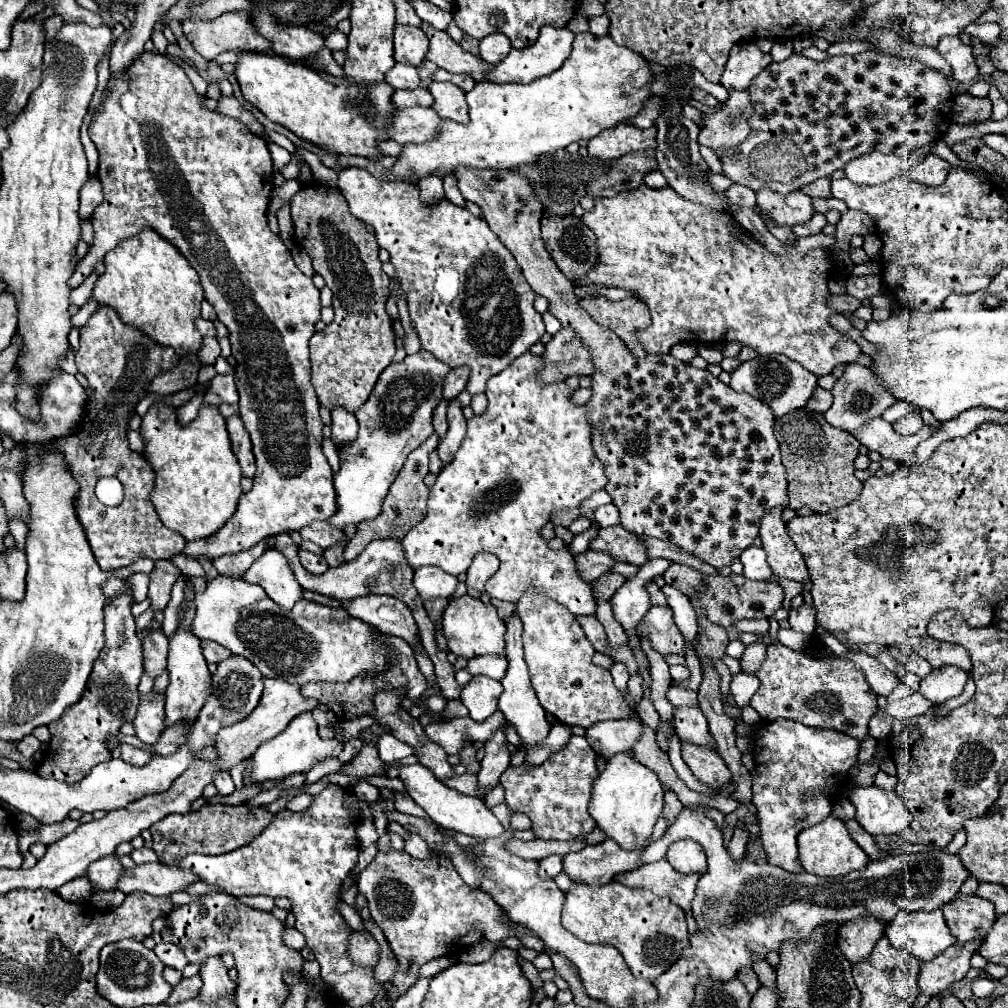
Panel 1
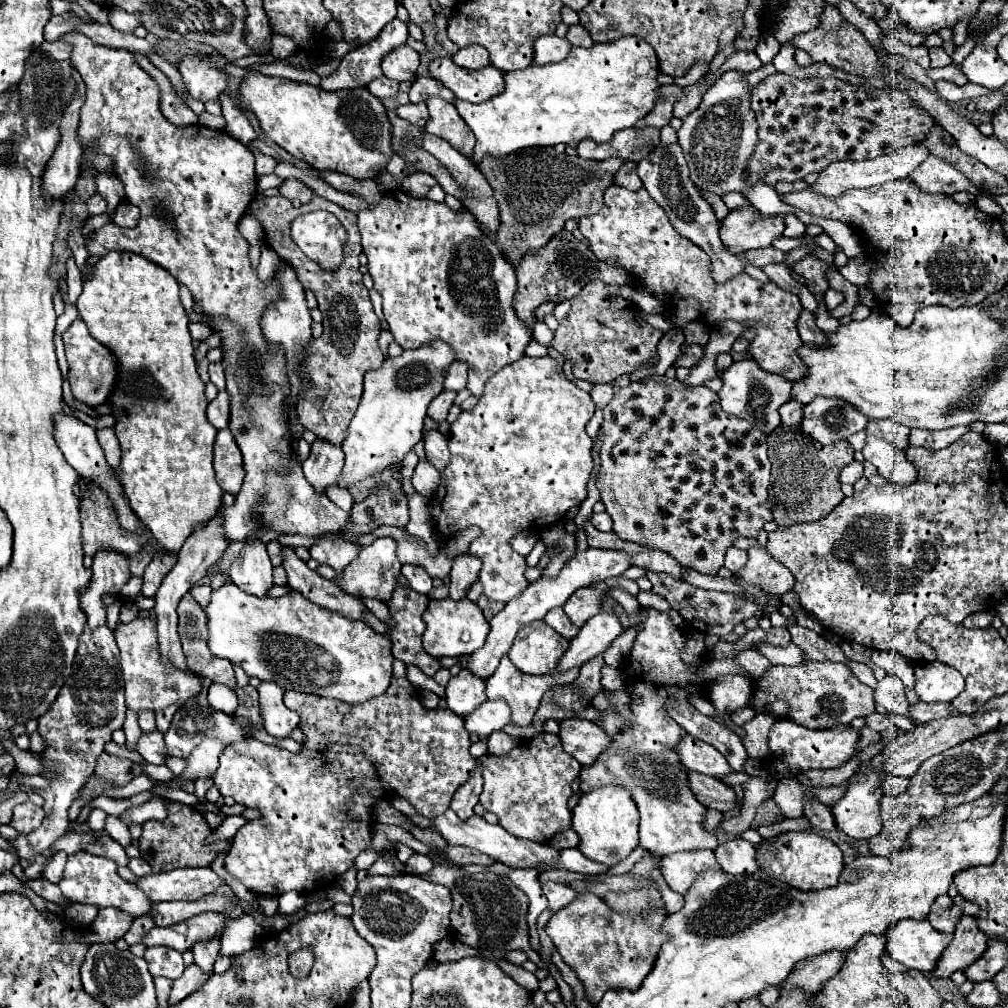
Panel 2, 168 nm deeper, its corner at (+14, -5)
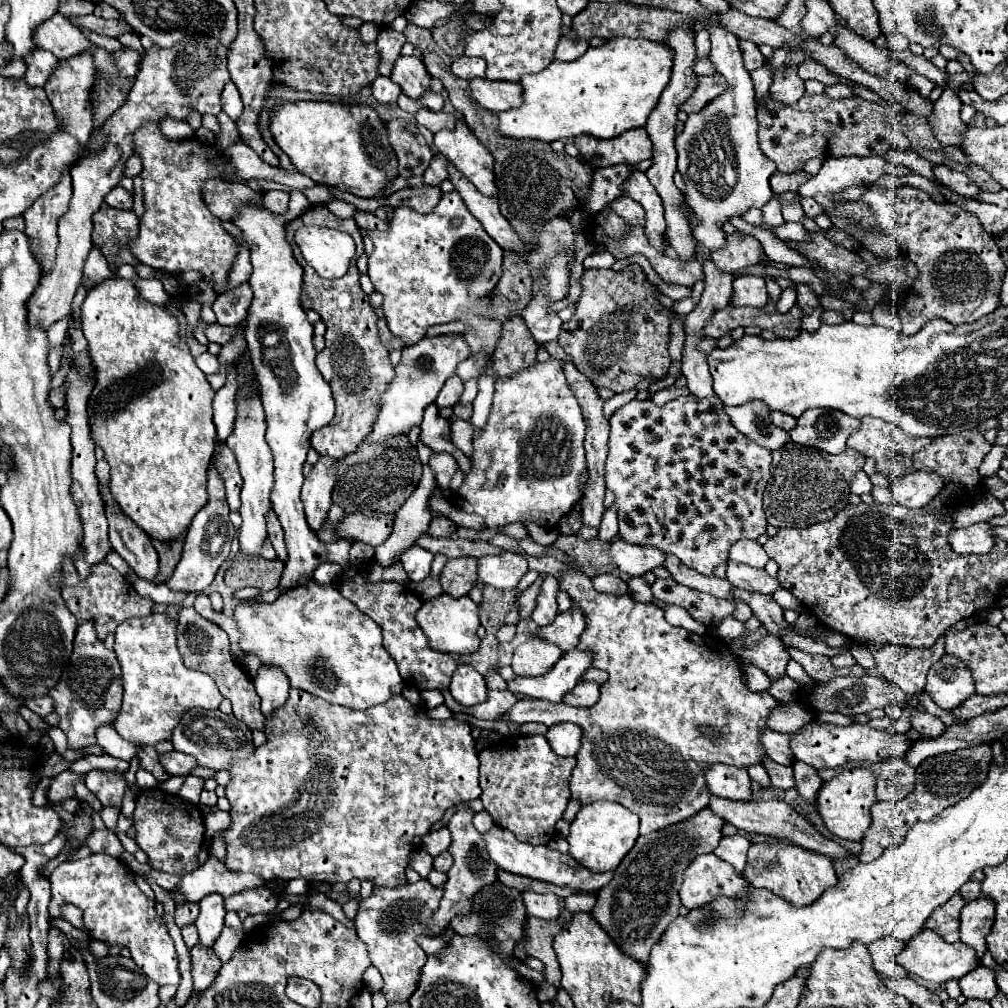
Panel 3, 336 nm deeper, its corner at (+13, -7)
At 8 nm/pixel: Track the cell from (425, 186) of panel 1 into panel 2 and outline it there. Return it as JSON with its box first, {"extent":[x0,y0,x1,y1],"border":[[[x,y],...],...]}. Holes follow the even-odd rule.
{"extent":[402,173,436,199],"border":[[[412,173],[412,175],[408,175],[406,179],[404,179],[404,183],[402,183],[402,189],[406,191],[406,193],[410,193],[412,197],[418,197],[418,199],[422,199],[422,197],[426,197],[426,193],[428,193],[428,189],[430,187],[434,187],[436,185],[436,179],[434,177],[430,177],[428,173]]]}

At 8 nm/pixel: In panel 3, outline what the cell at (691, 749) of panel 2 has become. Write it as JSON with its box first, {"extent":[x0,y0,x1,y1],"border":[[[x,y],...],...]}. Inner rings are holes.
{"extent":[703,763,751,801],"border":[[[711,763],[703,769],[703,777],[713,795],[733,801],[749,801],[751,797],[751,779],[747,769],[727,763]]]}

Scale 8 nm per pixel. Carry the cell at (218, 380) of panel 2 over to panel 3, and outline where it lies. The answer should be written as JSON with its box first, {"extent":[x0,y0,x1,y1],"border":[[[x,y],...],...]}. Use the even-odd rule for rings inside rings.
{"extent":[195,353,219,375],"border":[[[211,353],[199,355],[199,357],[195,359],[195,363],[201,367],[201,371],[203,371],[205,375],[213,375],[215,371],[219,371],[219,361],[217,361],[217,357],[211,355]]]}

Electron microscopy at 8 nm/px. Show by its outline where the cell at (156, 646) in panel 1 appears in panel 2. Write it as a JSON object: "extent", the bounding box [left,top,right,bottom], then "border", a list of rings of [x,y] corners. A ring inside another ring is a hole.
{"extent":[114,617,202,713],"border":[[[136,617],[130,623],[120,623],[114,629],[116,643],[120,647],[120,667],[124,677],[124,689],[126,689],[126,707],[134,713],[140,711],[162,711],[168,705],[182,703],[190,699],[192,695],[198,695],[202,691],[202,675],[188,673],[182,669],[176,669],[172,665],[162,663],[158,653],[158,633],[156,633],[156,621],[154,617]]]}

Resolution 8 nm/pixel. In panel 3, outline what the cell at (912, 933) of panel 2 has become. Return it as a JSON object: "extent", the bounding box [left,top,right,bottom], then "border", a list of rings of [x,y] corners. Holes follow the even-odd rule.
{"extent":[897,929,977,983],"border":[[[923,929],[919,935],[915,935],[913,939],[909,939],[901,951],[901,955],[897,957],[897,961],[903,965],[903,969],[907,969],[911,975],[919,975],[925,981],[931,983],[945,983],[947,979],[961,979],[965,973],[969,973],[971,969],[977,967],[977,955],[975,951],[971,951],[969,945],[957,941],[957,943],[945,943],[935,931],[931,929]]]}

